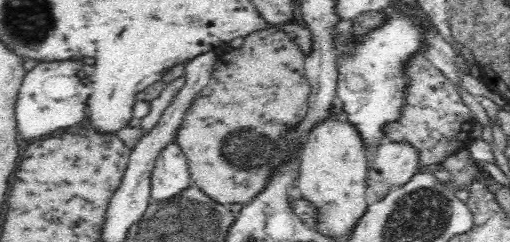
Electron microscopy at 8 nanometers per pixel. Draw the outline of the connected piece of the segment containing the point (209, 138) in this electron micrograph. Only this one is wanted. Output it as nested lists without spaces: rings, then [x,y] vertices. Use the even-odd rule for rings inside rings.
[[[277,26],[259,30],[244,37],[241,47],[228,51],[217,58],[210,82],[221,82],[237,88],[213,88],[215,92],[200,93],[190,110],[186,112],[176,135],[175,143],[186,156],[192,184],[203,191],[215,203],[247,205],[266,183],[273,167],[286,157],[288,144],[281,139],[285,126],[263,126],[271,122],[273,112],[306,112],[311,92],[306,78],[306,57],[301,49]]]

